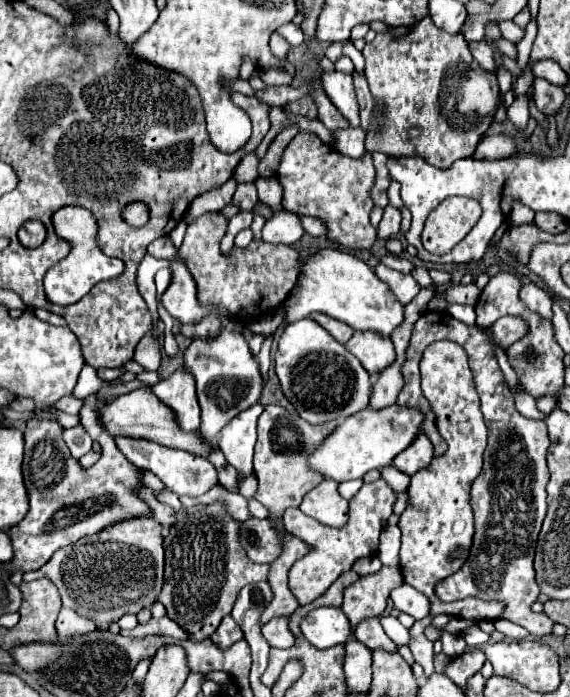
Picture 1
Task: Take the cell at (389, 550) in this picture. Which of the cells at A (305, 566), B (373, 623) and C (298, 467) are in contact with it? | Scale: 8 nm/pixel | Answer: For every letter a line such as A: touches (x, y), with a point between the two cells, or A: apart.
A: touches (379, 540)
B: apart
C: apart

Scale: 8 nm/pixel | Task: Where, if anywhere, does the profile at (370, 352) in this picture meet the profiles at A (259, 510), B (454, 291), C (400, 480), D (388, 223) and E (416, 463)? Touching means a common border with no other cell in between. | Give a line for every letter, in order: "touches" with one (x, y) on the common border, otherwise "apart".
A: apart
B: apart
C: apart
D: apart
E: apart

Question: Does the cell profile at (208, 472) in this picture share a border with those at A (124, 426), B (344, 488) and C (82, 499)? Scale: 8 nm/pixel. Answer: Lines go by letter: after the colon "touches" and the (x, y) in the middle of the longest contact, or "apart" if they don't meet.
A: touches (162, 444)
B: apart
C: touches (124, 455)

